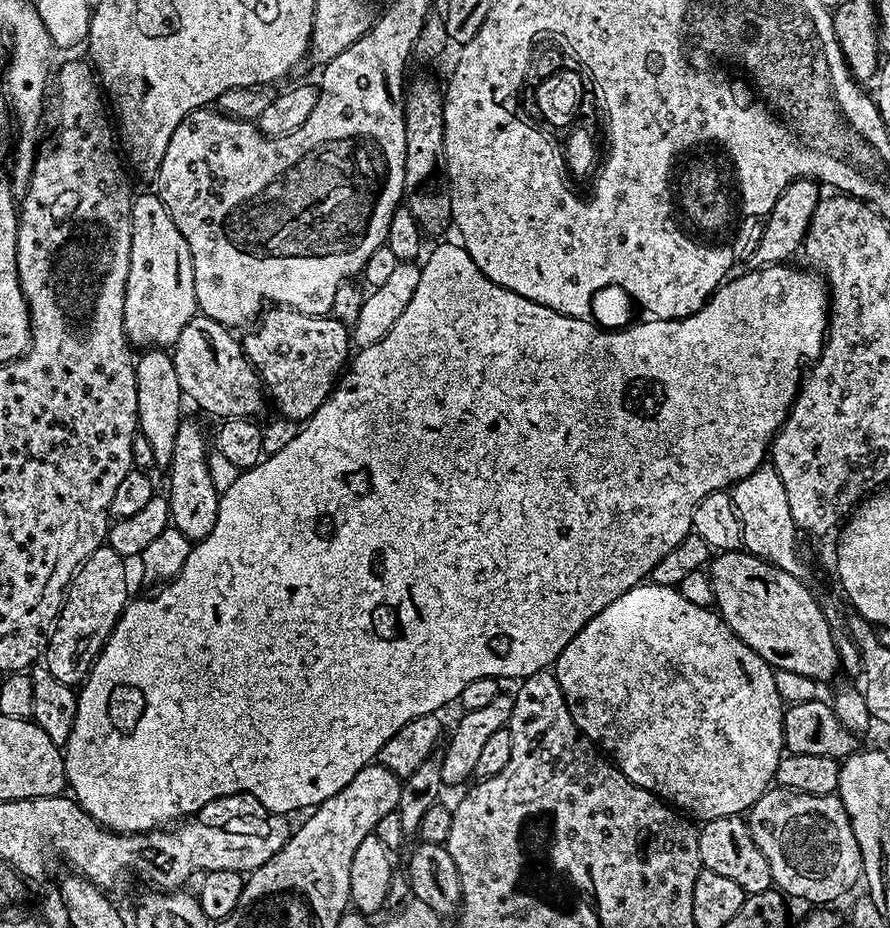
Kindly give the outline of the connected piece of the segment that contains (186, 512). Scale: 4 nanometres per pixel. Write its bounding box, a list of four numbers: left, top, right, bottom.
[166,419,221,541]

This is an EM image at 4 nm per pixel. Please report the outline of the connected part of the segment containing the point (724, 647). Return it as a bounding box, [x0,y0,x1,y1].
[554,582,786,821]

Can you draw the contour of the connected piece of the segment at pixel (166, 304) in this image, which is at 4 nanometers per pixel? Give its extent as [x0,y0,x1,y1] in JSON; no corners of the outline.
[123,192,197,348]

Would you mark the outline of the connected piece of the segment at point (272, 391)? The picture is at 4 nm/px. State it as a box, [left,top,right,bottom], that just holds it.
[243,306,349,420]

